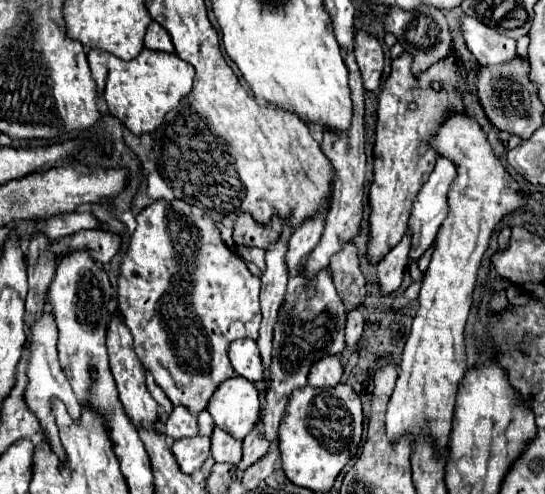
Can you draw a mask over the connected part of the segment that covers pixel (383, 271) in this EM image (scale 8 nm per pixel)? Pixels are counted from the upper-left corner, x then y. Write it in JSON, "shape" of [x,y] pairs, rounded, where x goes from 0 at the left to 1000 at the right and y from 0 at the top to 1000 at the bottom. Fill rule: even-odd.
{"shape":[[[750,470],[739,478],[739,486],[695,530],[695,575],[699,575],[699,595],[717,595],[725,591],[736,571],[739,571],[739,551],[747,543],[750,526]]]}

